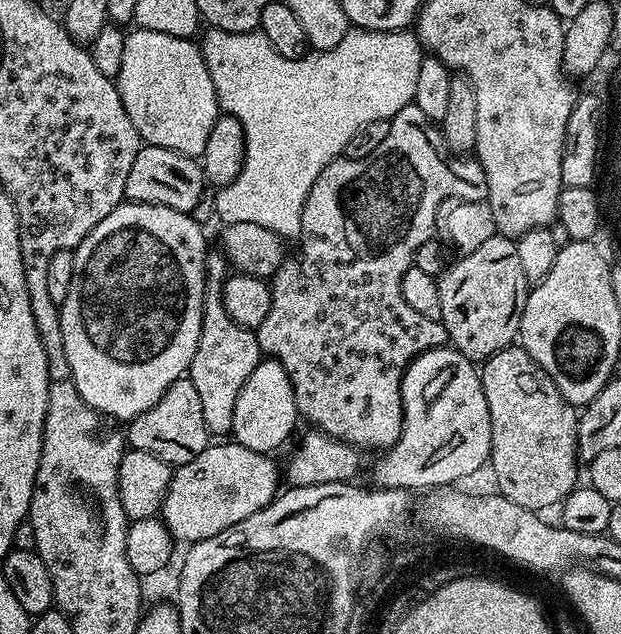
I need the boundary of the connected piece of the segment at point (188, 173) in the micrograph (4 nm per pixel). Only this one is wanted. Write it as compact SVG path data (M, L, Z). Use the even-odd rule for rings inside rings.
M148 144L142 145L141 151L135 156L135 164L131 164L131 173L127 176L125 198L131 202L159 204L167 208L196 211L201 202L201 193L207 189L202 163L197 158L188 158L167 148L159 148Z

